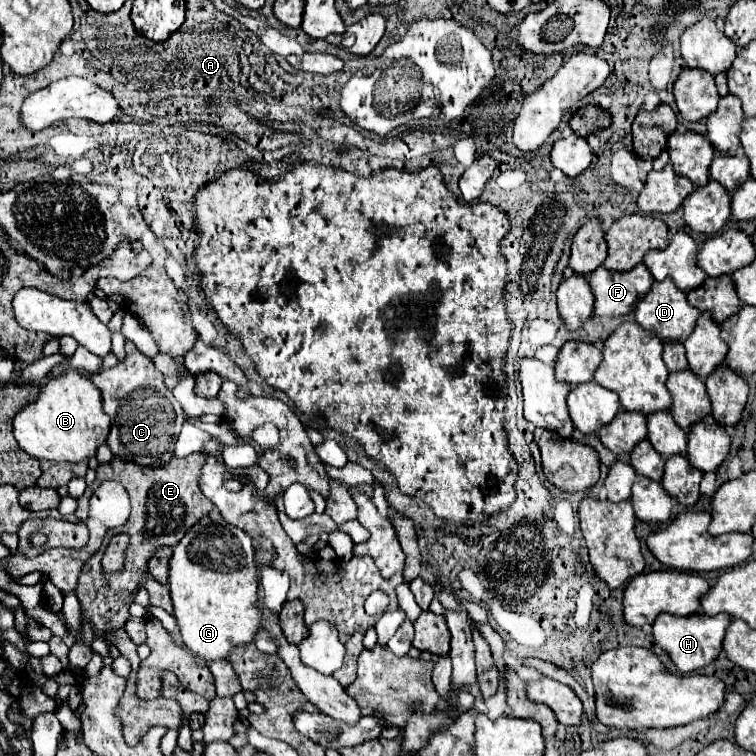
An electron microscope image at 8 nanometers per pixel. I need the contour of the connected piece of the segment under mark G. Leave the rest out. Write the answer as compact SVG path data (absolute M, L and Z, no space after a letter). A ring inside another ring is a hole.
M207 515L195 523L185 537L173 547L173 557L169 561L169 589L175 607L175 619L183 635L183 643L203 661L225 659L235 645L245 645L253 641L253 635L261 629L261 617L255 607L259 599L257 567L253 561L253 539L243 533L243 529L229 525L217 515Z

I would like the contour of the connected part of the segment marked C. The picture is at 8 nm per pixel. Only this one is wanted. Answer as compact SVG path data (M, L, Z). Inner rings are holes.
M131 341L125 343L125 350L123 363L91 375L91 381L103 395L103 409L111 417L111 433L107 437L107 445L125 461L135 461L137 465L145 467L165 465L173 457L175 441L181 425L187 423L187 415L175 397L171 397L171 391L165 387L165 377L155 369L153 361Z

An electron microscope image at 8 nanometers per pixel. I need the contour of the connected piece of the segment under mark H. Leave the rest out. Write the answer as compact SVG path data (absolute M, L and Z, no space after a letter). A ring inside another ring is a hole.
M661 613L653 623L653 637L655 643L667 651L671 657L677 673L691 673L695 669L701 669L709 665L721 651L721 641L725 637L725 629L729 625L727 615L705 615L705 613L693 613L687 617L677 617L671 613Z

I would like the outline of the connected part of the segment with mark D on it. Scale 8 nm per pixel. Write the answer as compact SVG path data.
M667 277L663 281L655 281L651 285L651 289L647 291L647 295L635 307L635 319L637 319L637 323L641 327L653 331L655 335L659 333L659 337L663 341L681 341L683 343L691 335L691 331L693 331L695 321L697 321L699 315L701 315L701 311L695 309L695 307L691 307L687 303L685 293L673 285L671 277Z

